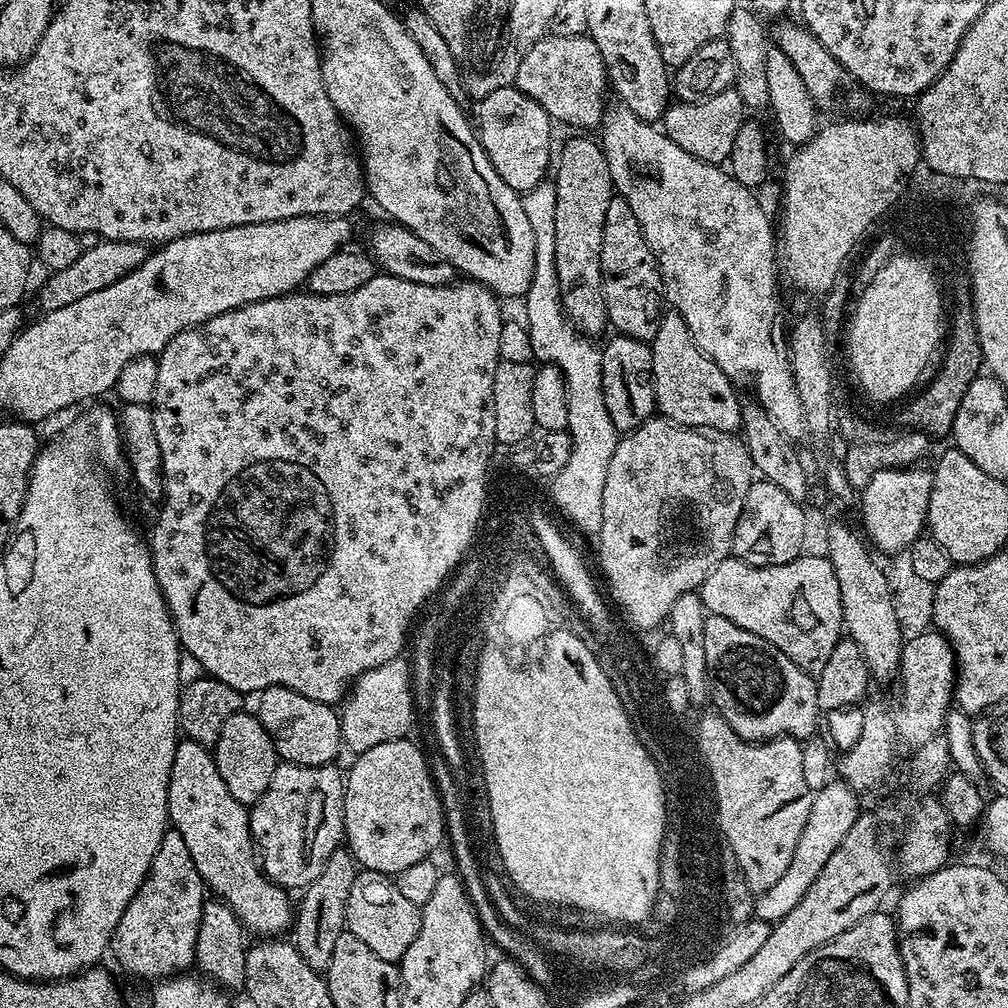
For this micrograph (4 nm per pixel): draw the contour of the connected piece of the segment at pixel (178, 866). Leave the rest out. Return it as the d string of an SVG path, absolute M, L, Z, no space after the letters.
M175 830L165 832L162 842L152 859L150 870L142 882L142 886L130 898L130 904L122 914L118 926L112 935L110 952L116 955L116 960L132 976L141 976L144 980L159 982L171 978L193 967L195 940L198 938L199 920L202 918L203 906L206 901L206 885L198 874L198 866L194 866L194 858L190 858L182 834Z

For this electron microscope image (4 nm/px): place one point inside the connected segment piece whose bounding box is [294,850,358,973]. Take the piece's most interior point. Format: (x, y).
(319, 918)

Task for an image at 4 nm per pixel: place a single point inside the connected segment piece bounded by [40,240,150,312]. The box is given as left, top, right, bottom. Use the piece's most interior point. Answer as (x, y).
(108, 261)

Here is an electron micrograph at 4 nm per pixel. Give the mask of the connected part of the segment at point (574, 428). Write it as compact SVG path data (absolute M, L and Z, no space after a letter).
M545 178L523 193L522 199L530 230L534 230L534 274L522 297L523 319L533 357L541 365L553 364L562 370L569 404L566 431L572 436L572 449L570 458L566 458L566 466L551 477L552 500L560 507L562 515L569 516L586 535L596 538L602 530L602 490L606 487L606 470L610 470L610 458L614 458L618 439L614 422L610 422L610 414L606 410L605 394L602 393L601 349L569 323L560 301L558 270L554 262L555 183Z

